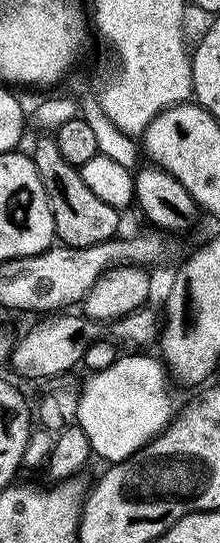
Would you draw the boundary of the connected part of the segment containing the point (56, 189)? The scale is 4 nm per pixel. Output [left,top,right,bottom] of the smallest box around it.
[29,136,120,248]

